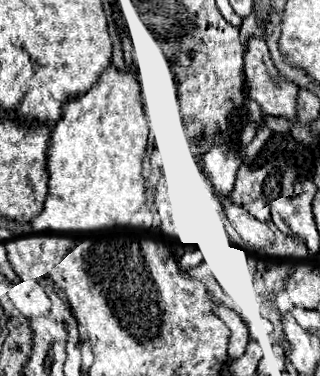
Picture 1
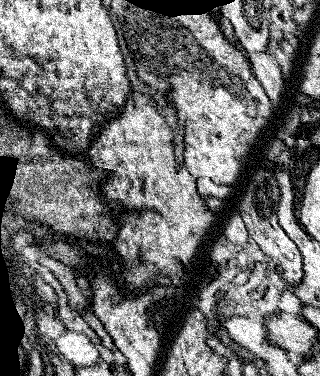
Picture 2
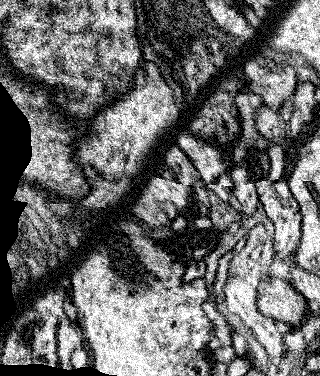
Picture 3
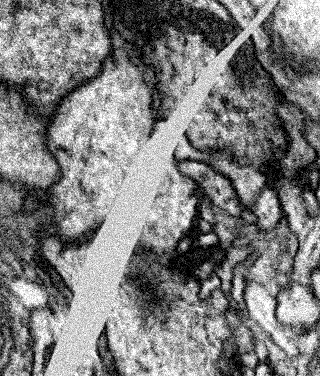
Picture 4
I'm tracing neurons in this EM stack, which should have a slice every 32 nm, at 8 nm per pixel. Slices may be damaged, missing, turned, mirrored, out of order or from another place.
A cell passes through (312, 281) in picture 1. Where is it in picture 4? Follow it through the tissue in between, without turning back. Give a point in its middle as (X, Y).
(296, 308)

